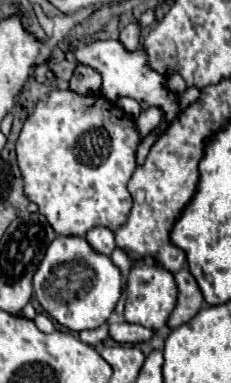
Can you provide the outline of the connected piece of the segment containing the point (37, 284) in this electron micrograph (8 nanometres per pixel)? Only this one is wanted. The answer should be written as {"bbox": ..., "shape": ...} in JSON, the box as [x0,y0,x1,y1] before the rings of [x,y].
{"bbox":[32,235,122,331],"shape":[[[58,235],[48,245],[40,267],[34,273],[32,285],[42,309],[72,331],[96,329],[108,323],[122,297],[120,269],[108,255],[96,255],[80,235]]]}

